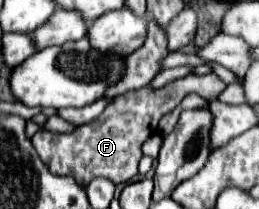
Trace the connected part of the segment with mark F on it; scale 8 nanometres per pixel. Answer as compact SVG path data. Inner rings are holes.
M190 74L186 78L166 84L160 90L152 90L148 86L140 90L130 90L114 98L114 102L104 110L104 114L98 120L78 126L70 134L38 130L32 136L32 144L36 152L40 154L40 158L48 164L52 174L72 176L82 186L86 186L96 176L104 176L112 180L114 184L124 184L138 176L138 162L142 158L140 146L152 136L154 124L164 114L168 114L176 104L180 104L180 100L190 92L196 92L198 96L206 100L208 98L214 100L224 88L226 88L224 82L216 74L204 74L204 76Z

